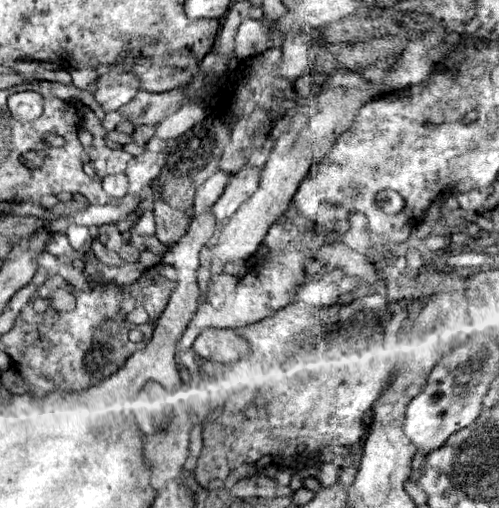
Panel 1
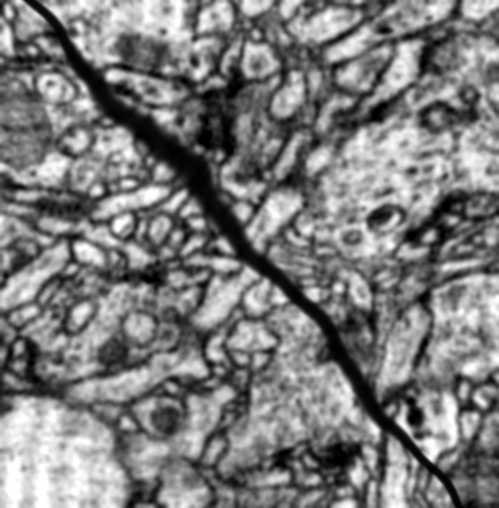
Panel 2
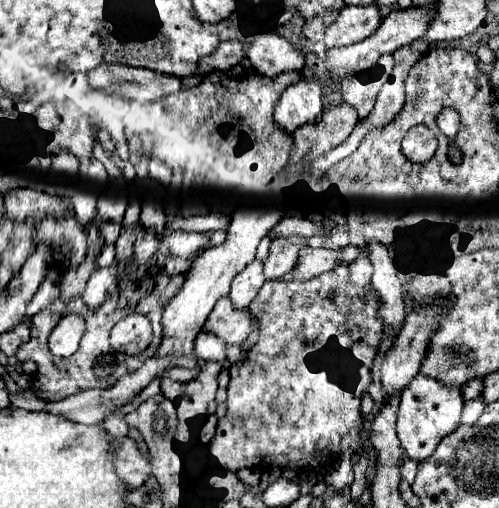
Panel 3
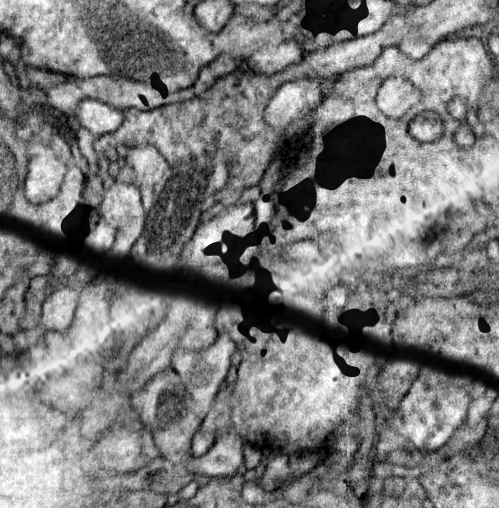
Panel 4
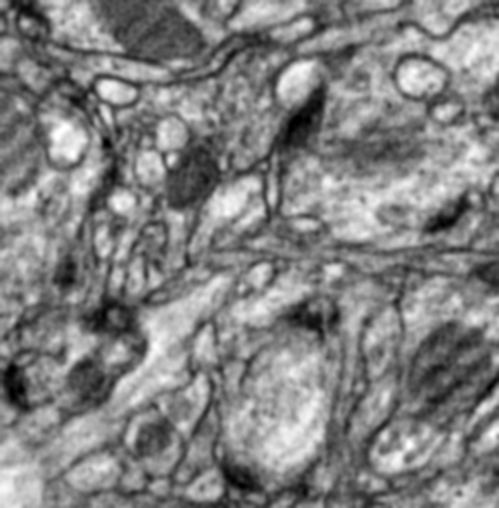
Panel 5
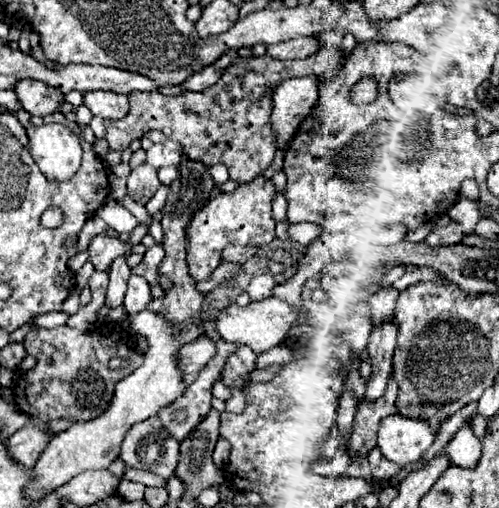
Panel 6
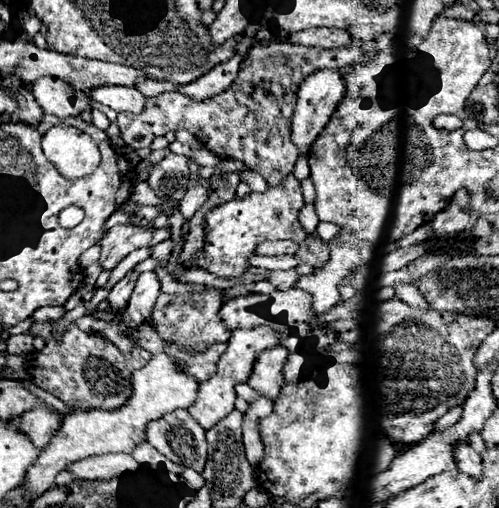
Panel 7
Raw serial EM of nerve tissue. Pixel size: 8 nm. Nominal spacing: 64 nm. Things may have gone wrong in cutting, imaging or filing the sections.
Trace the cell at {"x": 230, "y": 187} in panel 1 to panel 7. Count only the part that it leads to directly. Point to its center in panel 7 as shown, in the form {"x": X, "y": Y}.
{"x": 235, "y": 230}

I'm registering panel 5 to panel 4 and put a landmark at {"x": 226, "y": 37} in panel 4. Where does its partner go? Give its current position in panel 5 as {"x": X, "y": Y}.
{"x": 239, "y": 17}

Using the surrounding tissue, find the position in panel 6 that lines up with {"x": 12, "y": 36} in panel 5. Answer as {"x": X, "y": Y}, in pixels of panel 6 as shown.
{"x": 3, "y": 50}

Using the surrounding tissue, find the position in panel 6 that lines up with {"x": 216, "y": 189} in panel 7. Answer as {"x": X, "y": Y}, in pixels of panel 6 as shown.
{"x": 185, "y": 199}

